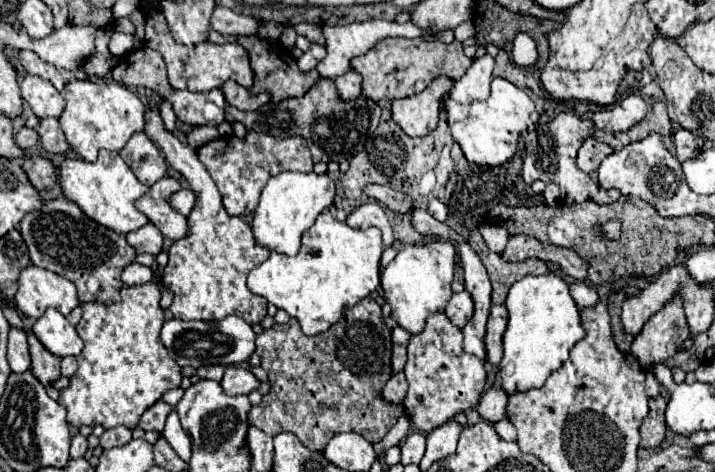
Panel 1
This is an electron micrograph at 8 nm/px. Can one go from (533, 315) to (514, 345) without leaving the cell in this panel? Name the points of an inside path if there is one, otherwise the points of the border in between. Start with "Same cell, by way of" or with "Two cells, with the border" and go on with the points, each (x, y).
Same cell, by way of (534, 335)

